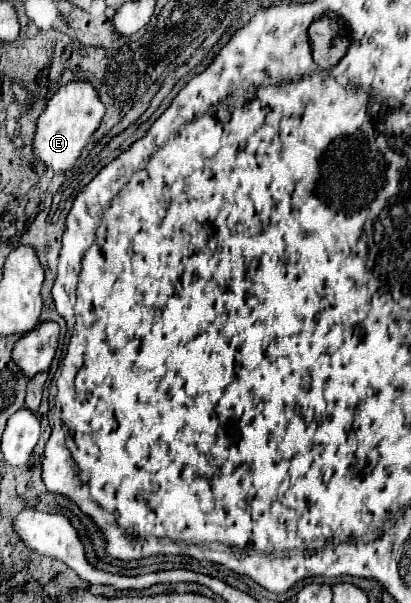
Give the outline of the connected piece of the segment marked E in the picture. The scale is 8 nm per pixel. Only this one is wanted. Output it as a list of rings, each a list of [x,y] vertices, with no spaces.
[[[74,81],[62,85],[46,103],[44,111],[36,121],[36,133],[32,141],[32,153],[52,167],[56,173],[68,171],[82,153],[82,147],[88,143],[92,133],[98,129],[104,117],[104,105],[96,89],[88,81]]]

